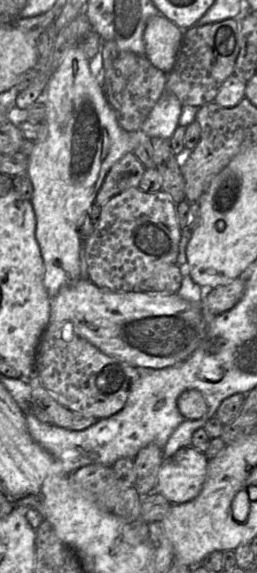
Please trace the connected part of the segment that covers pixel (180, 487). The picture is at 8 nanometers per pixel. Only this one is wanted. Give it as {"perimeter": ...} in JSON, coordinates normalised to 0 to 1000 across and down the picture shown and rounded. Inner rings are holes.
{"perimeter":[[[747,777],[700,782],[677,794],[642,799],[615,824],[611,855],[669,880],[712,880],[759,871],[786,857],[809,827],[813,801]]]}

